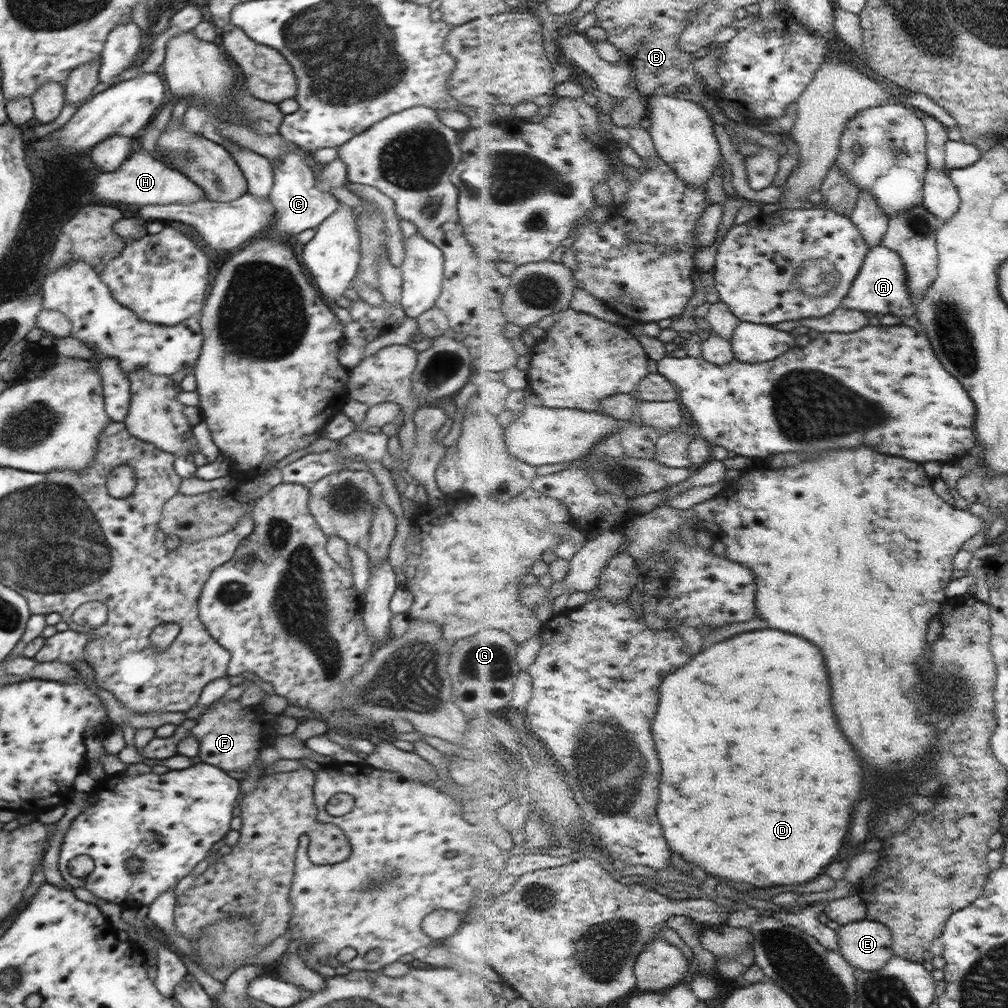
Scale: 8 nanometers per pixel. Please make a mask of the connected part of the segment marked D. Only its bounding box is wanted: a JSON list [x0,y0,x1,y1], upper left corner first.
[653,630,864,888]

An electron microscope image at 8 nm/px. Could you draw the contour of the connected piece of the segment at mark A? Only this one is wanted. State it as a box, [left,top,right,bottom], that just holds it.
[843,245,921,326]

